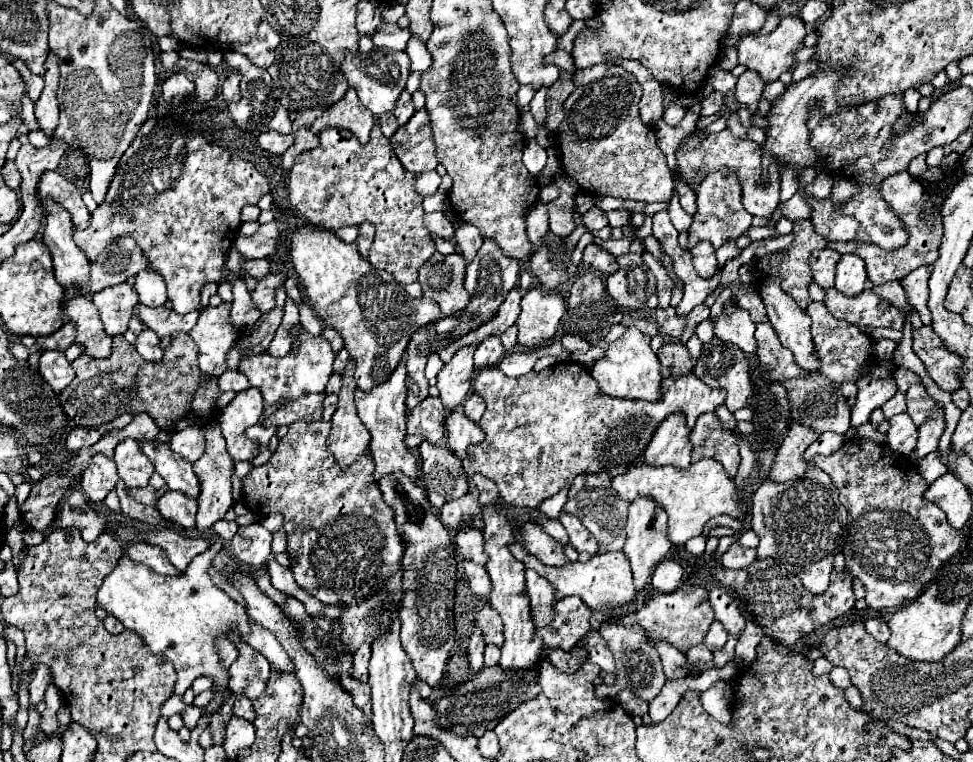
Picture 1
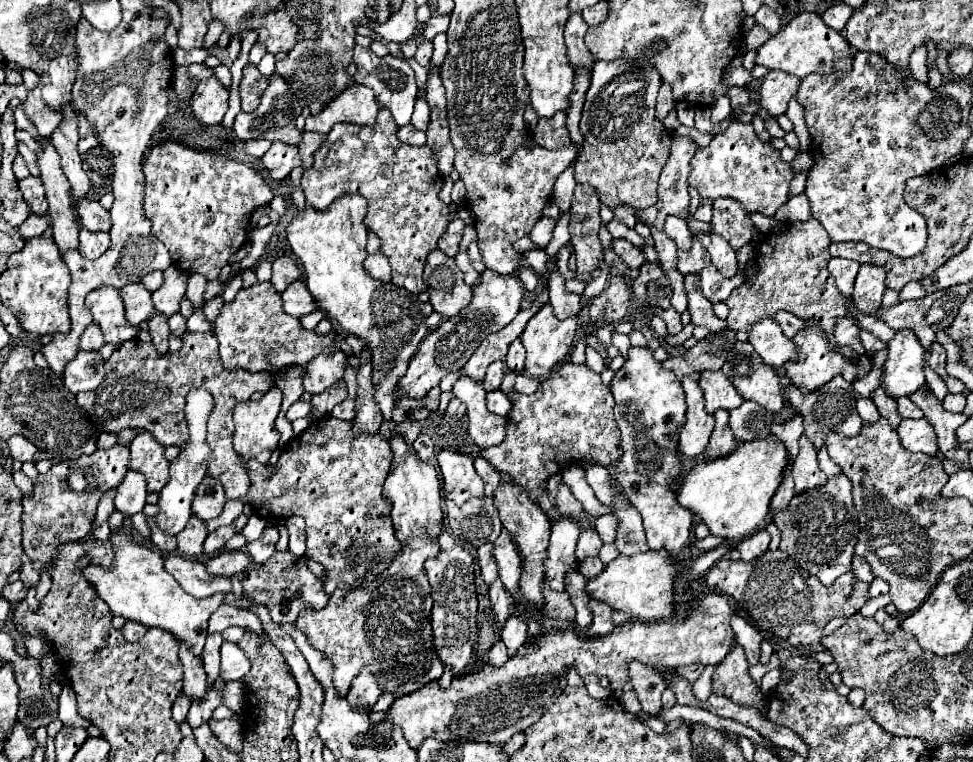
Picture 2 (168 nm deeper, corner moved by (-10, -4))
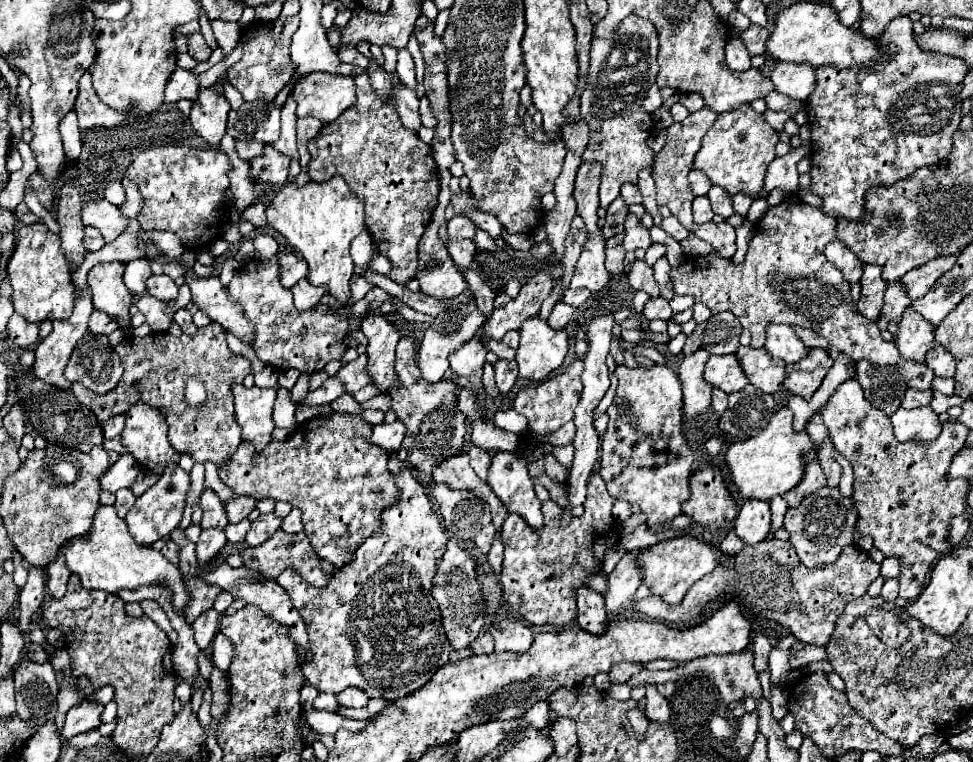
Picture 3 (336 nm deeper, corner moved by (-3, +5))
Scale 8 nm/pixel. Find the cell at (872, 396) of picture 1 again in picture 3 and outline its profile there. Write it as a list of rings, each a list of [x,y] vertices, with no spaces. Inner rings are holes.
[[[905,309],[899,321],[899,331],[895,335],[895,345],[905,361],[923,363],[925,353],[929,351],[931,345],[935,345],[931,323],[927,325],[917,311]]]

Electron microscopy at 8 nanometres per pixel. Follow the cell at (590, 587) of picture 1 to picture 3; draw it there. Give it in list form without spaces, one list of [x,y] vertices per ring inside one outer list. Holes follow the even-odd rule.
[[[683,535],[677,539],[665,539],[649,549],[641,549],[637,555],[637,563],[641,571],[641,581],[649,587],[651,595],[661,597],[669,605],[679,605],[687,589],[703,575],[711,573],[721,557],[723,553],[717,547],[711,547],[695,537]]]

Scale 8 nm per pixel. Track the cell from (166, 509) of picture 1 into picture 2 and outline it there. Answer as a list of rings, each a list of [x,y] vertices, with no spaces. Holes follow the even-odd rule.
[[[192,516],[186,524],[186,528],[178,534],[178,552],[182,556],[196,558],[202,554],[202,544],[206,538],[206,526],[202,520]]]

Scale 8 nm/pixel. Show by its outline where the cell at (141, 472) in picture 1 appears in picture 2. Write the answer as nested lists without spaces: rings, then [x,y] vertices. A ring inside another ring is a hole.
[[[138,432],[130,444],[130,470],[142,472],[148,480],[148,492],[160,492],[168,484],[170,462],[164,456],[164,446],[150,432]]]

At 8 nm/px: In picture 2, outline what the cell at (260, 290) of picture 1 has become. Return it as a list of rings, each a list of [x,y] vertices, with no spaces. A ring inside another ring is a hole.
[[[302,280],[290,284],[290,288],[286,288],[286,292],[282,294],[282,300],[284,300],[284,312],[294,318],[302,318],[302,316],[318,310],[316,300],[310,296],[310,292]]]

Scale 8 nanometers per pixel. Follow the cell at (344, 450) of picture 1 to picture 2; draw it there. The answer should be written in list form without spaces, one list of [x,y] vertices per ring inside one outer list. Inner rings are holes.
[[[370,350],[360,354],[360,368],[358,368],[358,396],[356,396],[356,418],[354,418],[354,432],[370,432],[376,434],[384,416],[374,400],[374,384],[372,384],[372,356]]]

